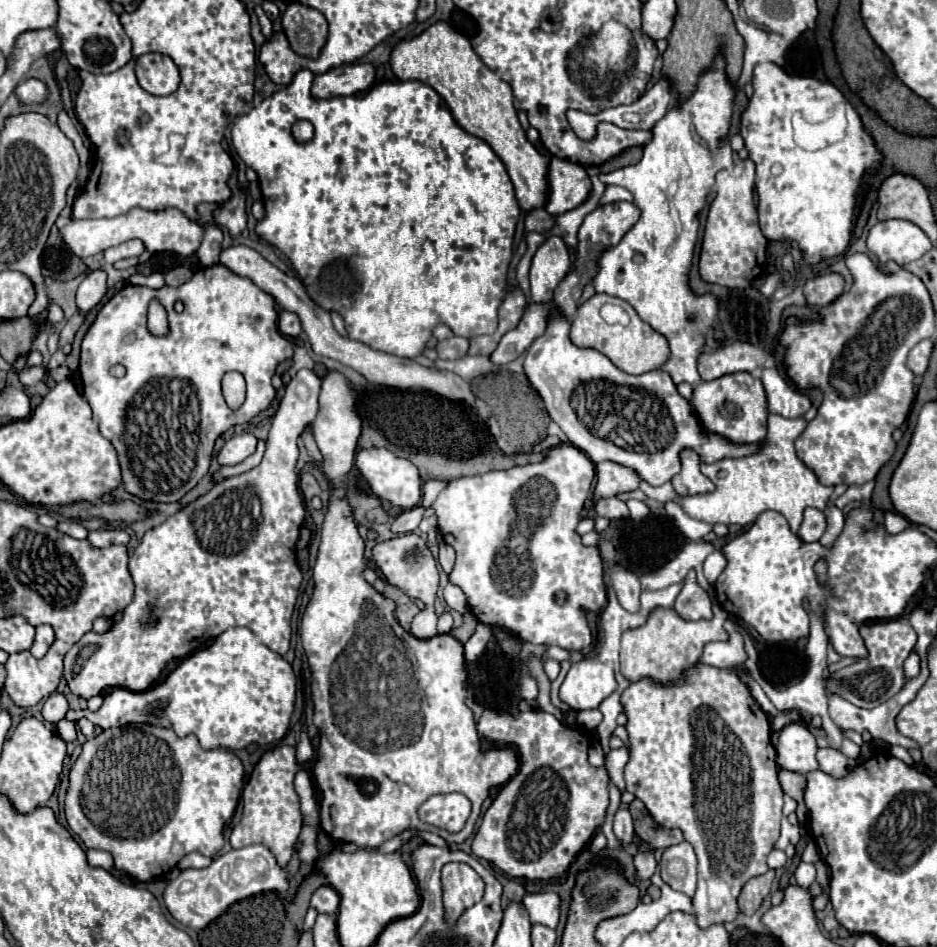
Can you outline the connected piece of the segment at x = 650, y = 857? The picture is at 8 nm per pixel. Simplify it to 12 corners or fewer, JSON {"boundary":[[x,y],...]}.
{"boundary":[[653,851],[635,855],[639,879],[651,879],[657,867]]}

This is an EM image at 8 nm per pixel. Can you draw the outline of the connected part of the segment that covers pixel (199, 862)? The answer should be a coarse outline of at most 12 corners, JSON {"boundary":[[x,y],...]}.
{"boundary":[[189,853],[179,861],[179,869],[203,869],[211,863],[211,857]]}

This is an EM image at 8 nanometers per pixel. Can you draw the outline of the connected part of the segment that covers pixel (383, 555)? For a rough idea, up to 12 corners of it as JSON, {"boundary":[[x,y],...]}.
{"boundary":[[421,537],[377,543],[373,561],[391,585],[425,605],[439,573]]}

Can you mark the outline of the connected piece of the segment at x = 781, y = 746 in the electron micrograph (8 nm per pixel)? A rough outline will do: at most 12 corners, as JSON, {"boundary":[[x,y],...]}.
{"boundary":[[789,723],[777,739],[779,767],[809,773],[817,743],[805,723]]}

